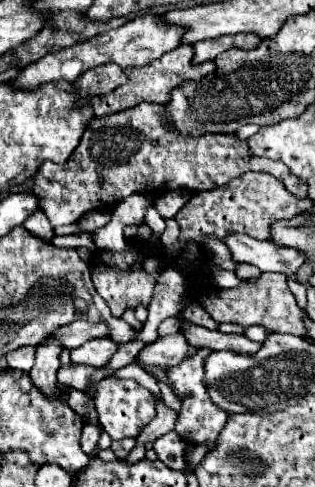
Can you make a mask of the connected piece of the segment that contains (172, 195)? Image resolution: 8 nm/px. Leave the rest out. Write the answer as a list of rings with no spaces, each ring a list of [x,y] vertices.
[[[174,189],[174,191],[162,193],[162,197],[154,205],[164,219],[170,219],[190,201],[190,197],[192,197],[190,189]]]

